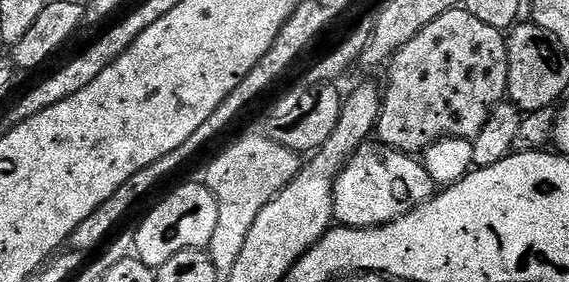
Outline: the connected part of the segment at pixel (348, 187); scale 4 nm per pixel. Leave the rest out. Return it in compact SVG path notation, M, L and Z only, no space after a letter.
M370 141L350 157L333 183L333 218L343 227L382 227L432 199L435 184L420 158Z

